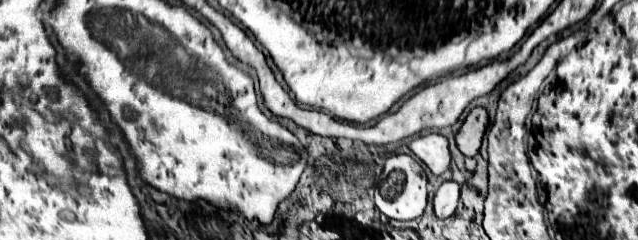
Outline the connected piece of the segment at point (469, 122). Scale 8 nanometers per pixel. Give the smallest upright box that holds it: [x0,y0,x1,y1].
[455,108,489,158]

